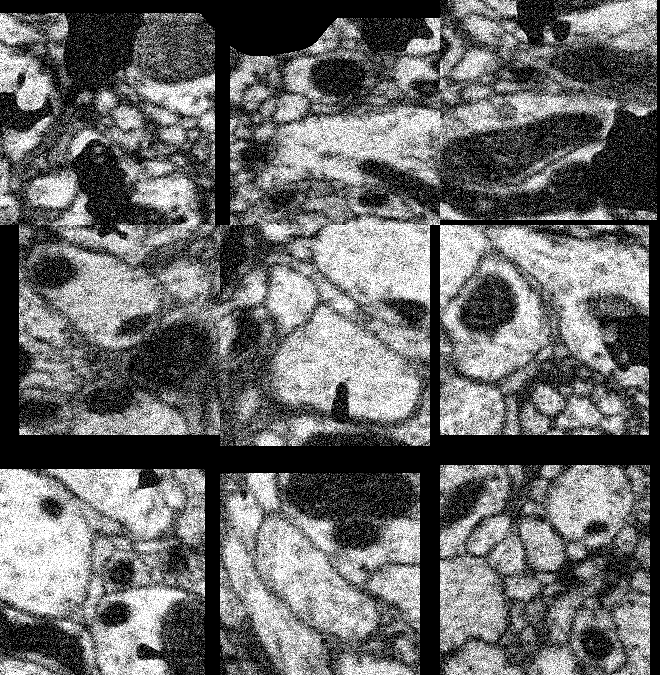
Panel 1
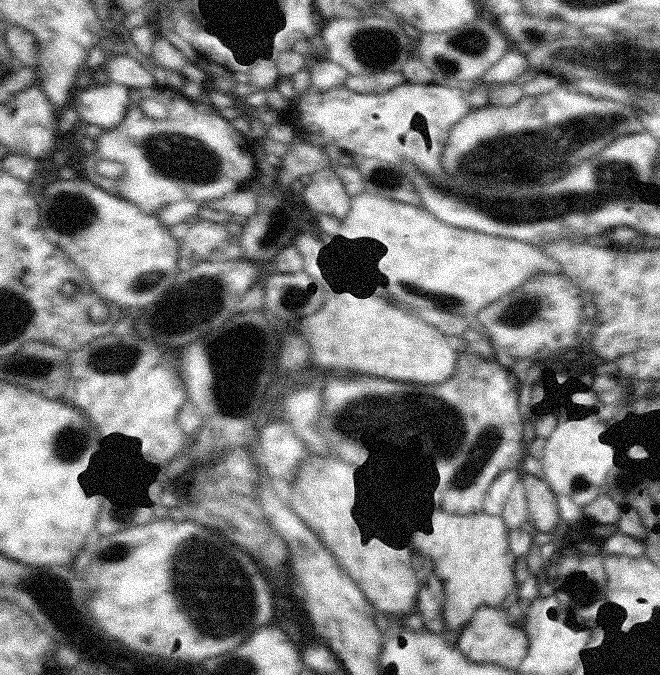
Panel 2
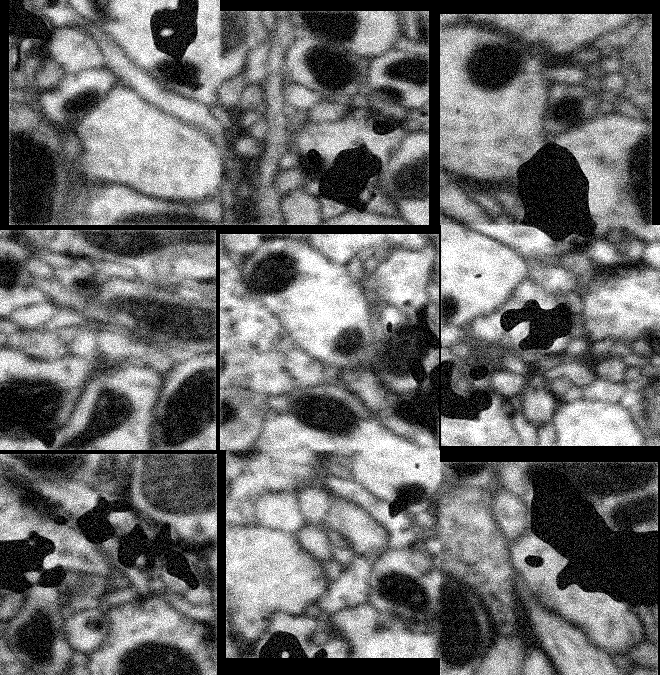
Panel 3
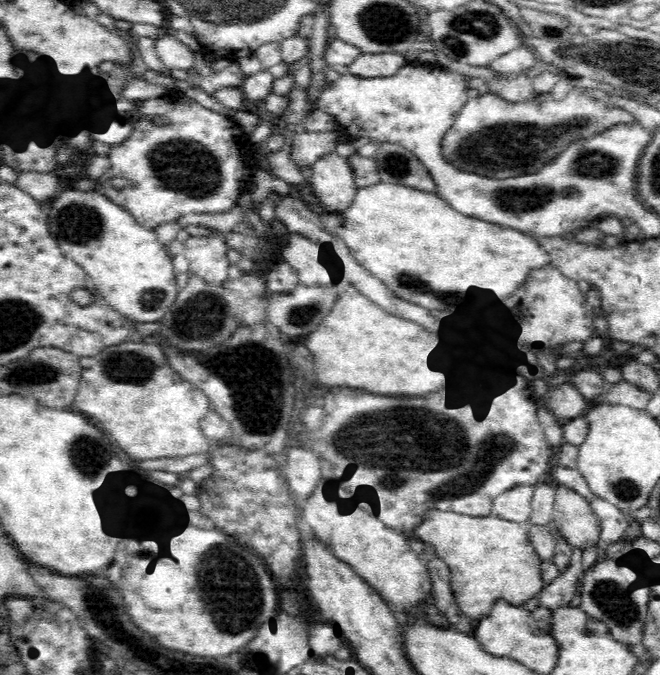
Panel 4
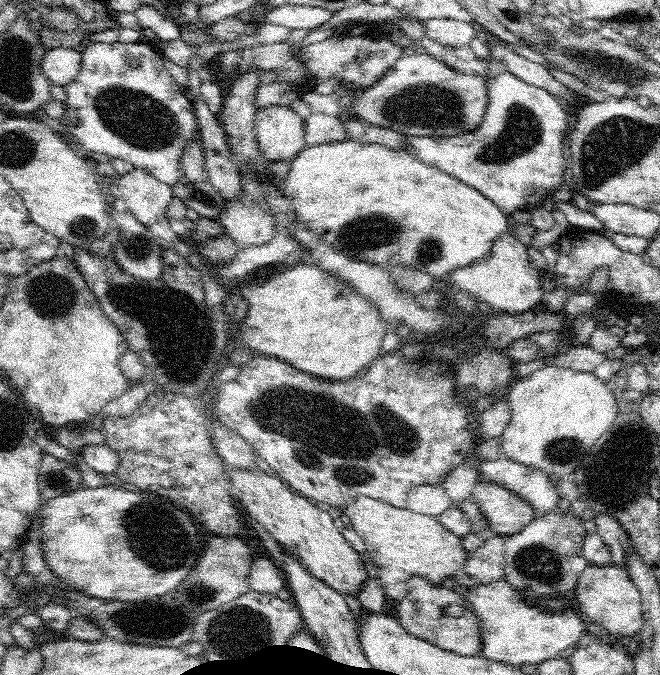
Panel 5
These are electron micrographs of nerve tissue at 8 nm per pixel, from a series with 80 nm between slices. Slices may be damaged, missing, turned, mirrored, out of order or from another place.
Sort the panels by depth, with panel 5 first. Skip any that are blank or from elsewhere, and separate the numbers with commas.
5, 3, 4, 2, 1

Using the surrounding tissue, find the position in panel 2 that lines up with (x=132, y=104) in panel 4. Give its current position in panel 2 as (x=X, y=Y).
(x=128, y=90)

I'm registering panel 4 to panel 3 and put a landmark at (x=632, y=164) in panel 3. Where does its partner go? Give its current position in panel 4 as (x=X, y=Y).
(x=202, y=566)

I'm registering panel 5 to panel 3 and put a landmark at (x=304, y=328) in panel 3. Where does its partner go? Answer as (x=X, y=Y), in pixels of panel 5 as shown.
(x=43, y=208)

